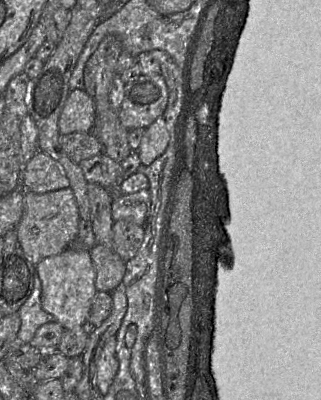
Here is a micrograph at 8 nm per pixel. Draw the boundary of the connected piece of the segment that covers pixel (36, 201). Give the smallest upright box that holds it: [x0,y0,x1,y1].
[16,188,80,265]

